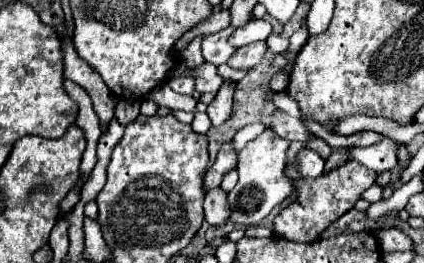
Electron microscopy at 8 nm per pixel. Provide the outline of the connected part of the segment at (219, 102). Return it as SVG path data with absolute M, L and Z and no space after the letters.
M224 82L219 93L217 93L217 97L209 103L207 115L211 117L213 127L217 127L217 125L221 125L223 121L229 119L229 115L231 115L231 99L233 99L234 91L235 89L231 84Z

